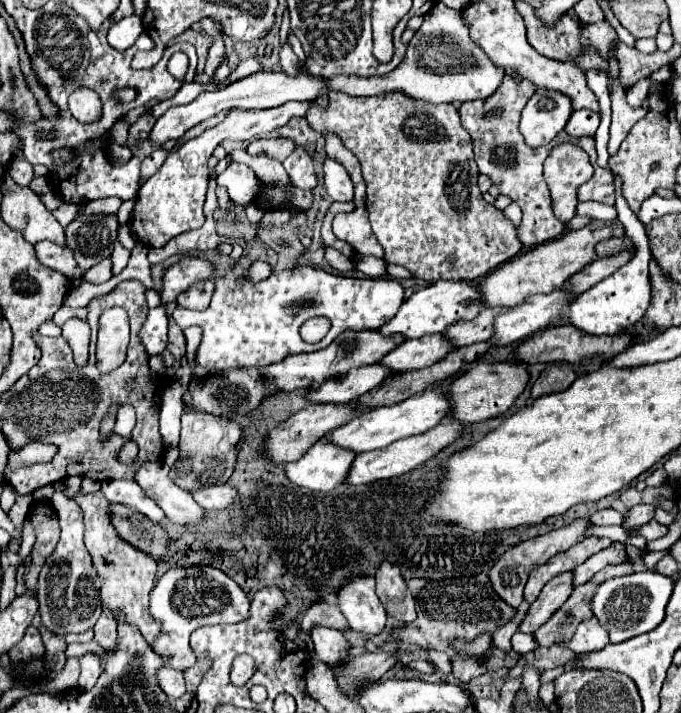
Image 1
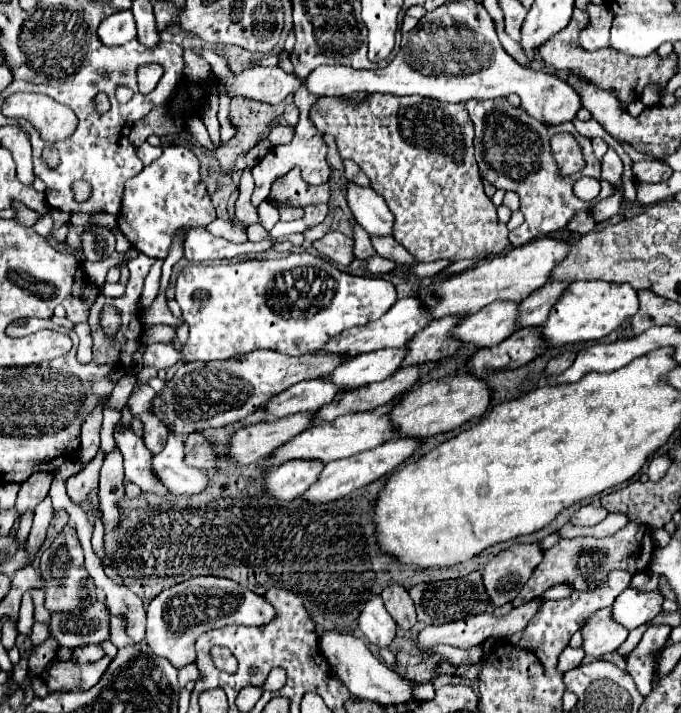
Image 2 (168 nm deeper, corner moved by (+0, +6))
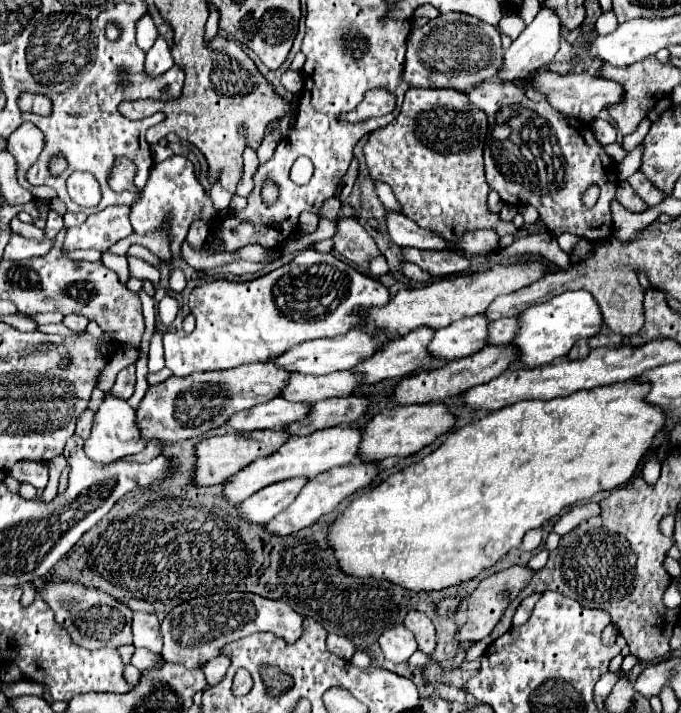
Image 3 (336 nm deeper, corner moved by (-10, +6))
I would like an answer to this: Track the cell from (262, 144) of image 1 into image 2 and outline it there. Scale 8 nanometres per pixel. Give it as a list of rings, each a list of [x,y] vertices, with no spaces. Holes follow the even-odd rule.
[[[283,125],[273,127],[271,133],[267,135],[267,141],[273,145],[283,145],[283,143],[289,143],[291,139],[293,139],[293,127],[283,127]]]

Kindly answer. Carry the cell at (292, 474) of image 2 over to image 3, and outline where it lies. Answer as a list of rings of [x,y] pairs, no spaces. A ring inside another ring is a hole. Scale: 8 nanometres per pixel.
[[[295,477],[287,481],[279,481],[275,485],[267,485],[267,489],[261,489],[247,497],[239,505],[239,515],[249,525],[265,525],[275,517],[279,511],[283,511],[291,501],[295,501],[297,493],[303,489],[307,479]]]

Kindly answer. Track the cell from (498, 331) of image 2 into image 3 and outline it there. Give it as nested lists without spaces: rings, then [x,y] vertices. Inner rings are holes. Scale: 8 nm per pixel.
[[[475,315],[465,317],[445,329],[439,329],[427,345],[427,353],[443,361],[469,357],[485,347],[487,325],[489,319],[485,315]]]

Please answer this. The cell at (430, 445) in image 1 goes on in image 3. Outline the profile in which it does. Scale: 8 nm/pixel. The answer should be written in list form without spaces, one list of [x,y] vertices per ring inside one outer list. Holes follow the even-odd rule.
[[[357,463],[357,465],[347,465],[347,467],[335,467],[335,469],[329,469],[327,473],[319,473],[319,477],[313,477],[313,479],[307,481],[307,485],[301,489],[297,499],[287,509],[277,513],[265,525],[267,533],[279,535],[279,537],[287,537],[287,535],[291,535],[291,533],[295,533],[299,529],[305,529],[307,525],[315,523],[321,515],[331,513],[345,497],[349,497],[355,491],[367,487],[377,473],[379,473],[379,469],[377,469],[375,463]]]

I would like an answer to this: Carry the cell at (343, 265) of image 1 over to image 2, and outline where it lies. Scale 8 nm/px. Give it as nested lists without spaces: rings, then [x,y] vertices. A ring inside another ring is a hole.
[[[373,255],[373,257],[365,259],[363,263],[365,263],[365,267],[367,267],[367,269],[369,269],[373,275],[389,273],[389,271],[393,271],[393,269],[395,269],[395,263],[393,263],[393,261],[387,261],[387,259],[379,257],[379,255]]]

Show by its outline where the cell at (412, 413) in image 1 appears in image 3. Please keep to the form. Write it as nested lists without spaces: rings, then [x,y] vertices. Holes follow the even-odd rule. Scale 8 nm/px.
[[[331,427],[331,429],[323,429],[317,431],[313,435],[307,437],[289,437],[275,453],[267,455],[267,457],[259,457],[255,459],[251,465],[243,467],[239,473],[231,475],[225,481],[223,487],[223,497],[231,503],[231,505],[239,505],[241,501],[245,501],[247,497],[251,497],[253,493],[257,493],[259,489],[277,483],[277,481],[285,481],[291,477],[315,477],[331,467],[337,465],[351,465],[357,461],[357,445],[361,441],[361,433],[355,427]]]

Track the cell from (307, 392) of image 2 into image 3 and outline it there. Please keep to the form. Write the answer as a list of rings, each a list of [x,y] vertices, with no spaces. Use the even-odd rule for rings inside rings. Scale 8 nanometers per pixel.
[[[275,397],[267,403],[261,403],[247,411],[235,413],[225,423],[225,427],[239,431],[239,433],[281,429],[281,427],[289,425],[291,421],[301,421],[309,413],[309,409],[311,409],[311,405],[307,405],[307,403],[291,403],[291,401],[285,401],[283,397]]]

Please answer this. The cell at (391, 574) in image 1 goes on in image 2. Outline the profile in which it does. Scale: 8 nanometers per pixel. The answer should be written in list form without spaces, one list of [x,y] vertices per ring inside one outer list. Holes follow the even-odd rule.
[[[387,585],[381,593],[385,609],[391,613],[391,617],[395,619],[395,623],[401,629],[411,629],[417,619],[415,619],[415,605],[413,599],[409,597],[409,591],[405,587],[397,585]]]

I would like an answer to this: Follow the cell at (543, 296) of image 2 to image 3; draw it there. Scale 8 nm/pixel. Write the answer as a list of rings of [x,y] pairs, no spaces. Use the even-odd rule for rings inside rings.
[[[505,317],[491,323],[487,333],[487,345],[507,345],[517,329],[517,317]]]

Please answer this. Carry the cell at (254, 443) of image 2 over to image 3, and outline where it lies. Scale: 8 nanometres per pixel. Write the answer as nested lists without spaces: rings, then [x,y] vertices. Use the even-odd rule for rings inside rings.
[[[279,429],[267,431],[253,431],[253,433],[227,433],[217,437],[207,437],[195,445],[195,467],[193,467],[193,485],[207,487],[217,485],[235,475],[239,469],[249,465],[259,457],[267,457],[267,453],[275,453],[283,441],[287,441],[287,433]]]

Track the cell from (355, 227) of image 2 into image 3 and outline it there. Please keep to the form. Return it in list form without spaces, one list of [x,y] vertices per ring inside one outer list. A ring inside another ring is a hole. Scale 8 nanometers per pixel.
[[[381,255],[381,257],[375,257],[373,261],[371,261],[371,275],[373,277],[383,277],[383,275],[387,275],[389,273],[389,267],[387,267],[387,261],[385,261],[385,257]]]

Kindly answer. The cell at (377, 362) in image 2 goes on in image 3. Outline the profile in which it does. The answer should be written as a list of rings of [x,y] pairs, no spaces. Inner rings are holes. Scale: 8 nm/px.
[[[293,373],[283,387],[281,397],[293,403],[315,403],[331,397],[349,397],[355,387],[359,387],[359,375],[355,373],[331,373],[331,375],[303,375]]]

